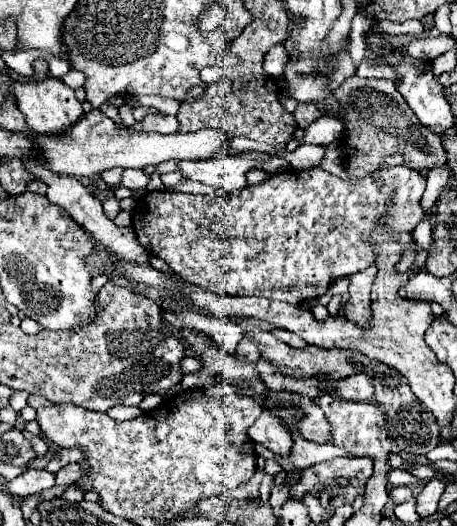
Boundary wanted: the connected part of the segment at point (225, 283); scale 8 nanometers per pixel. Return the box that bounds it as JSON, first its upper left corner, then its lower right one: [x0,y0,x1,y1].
[133,167,431,305]

